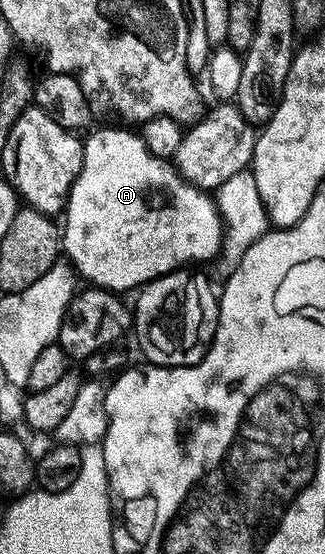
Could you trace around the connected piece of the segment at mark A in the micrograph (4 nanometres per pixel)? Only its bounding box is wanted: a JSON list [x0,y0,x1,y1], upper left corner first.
[60,129,224,290]

